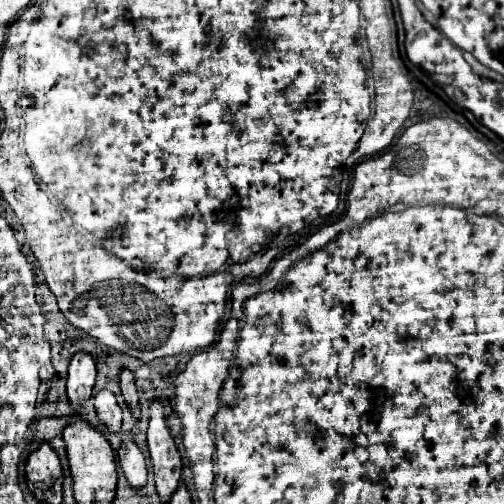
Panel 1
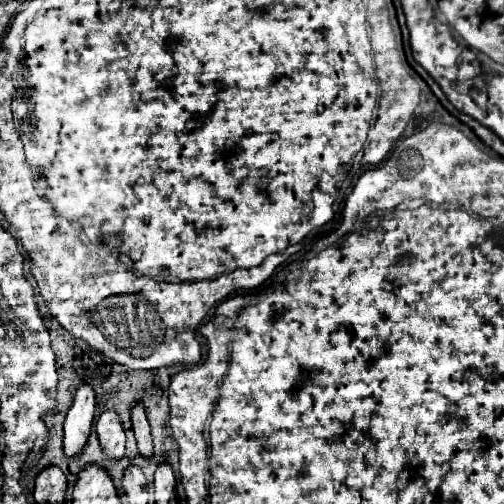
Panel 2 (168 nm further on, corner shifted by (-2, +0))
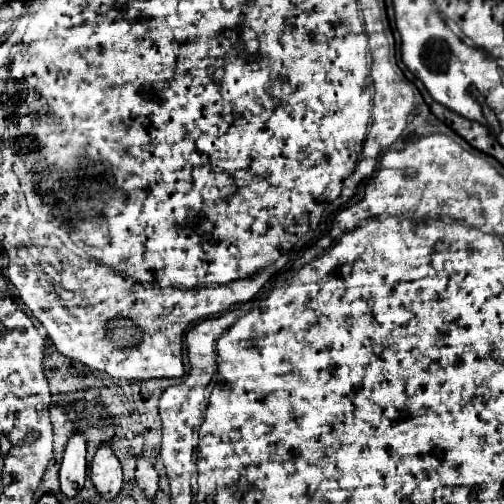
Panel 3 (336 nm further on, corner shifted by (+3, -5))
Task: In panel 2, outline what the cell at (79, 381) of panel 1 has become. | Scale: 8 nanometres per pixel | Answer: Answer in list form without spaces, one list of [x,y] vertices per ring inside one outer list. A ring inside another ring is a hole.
[[[82,384],[76,392],[74,404],[66,416],[66,424],[64,424],[64,454],[68,458],[74,458],[78,454],[82,454],[90,430],[92,430],[92,420],[94,420],[94,408],[96,408],[96,400],[94,400],[94,390],[90,384]]]

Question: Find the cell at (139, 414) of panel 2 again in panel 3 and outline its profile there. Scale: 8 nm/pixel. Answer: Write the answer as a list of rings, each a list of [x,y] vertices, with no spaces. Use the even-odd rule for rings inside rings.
[[[139,457],[139,459],[137,459],[135,481],[137,481],[139,487],[145,491],[145,495],[147,495],[149,499],[153,499],[153,495],[155,495],[155,491],[157,491],[159,473],[157,473],[157,469],[151,465],[149,459],[145,459],[145,457]]]

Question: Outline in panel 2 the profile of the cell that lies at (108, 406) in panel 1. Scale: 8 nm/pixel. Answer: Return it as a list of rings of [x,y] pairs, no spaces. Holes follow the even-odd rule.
[[[104,410],[98,416],[96,434],[98,434],[100,446],[102,446],[102,450],[104,450],[108,460],[120,460],[120,458],[124,458],[126,434],[124,434],[120,418],[118,418],[118,414],[114,410]]]

